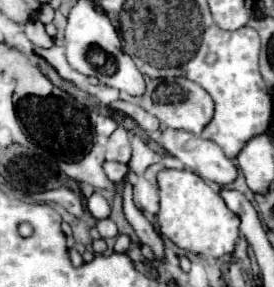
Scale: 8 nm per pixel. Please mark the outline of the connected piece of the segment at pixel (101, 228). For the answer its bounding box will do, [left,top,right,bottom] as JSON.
[97,219,117,239]

